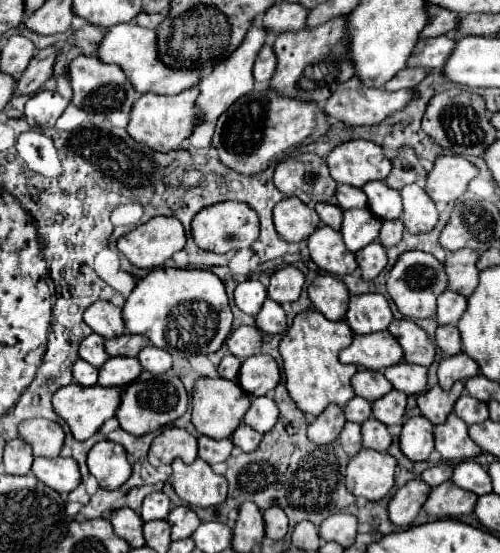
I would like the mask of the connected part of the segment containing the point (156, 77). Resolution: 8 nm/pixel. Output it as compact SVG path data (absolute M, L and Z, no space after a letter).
M131 23L115 25L115 27L107 29L107 33L99 45L97 57L105 63L119 65L127 73L129 81L135 85L135 89L139 93L151 91L151 93L159 93L159 95L175 95L183 89L191 89L201 83L201 75L197 69L175 69L175 67L163 65L159 61L155 29L145 29L145 27L131 25Z

